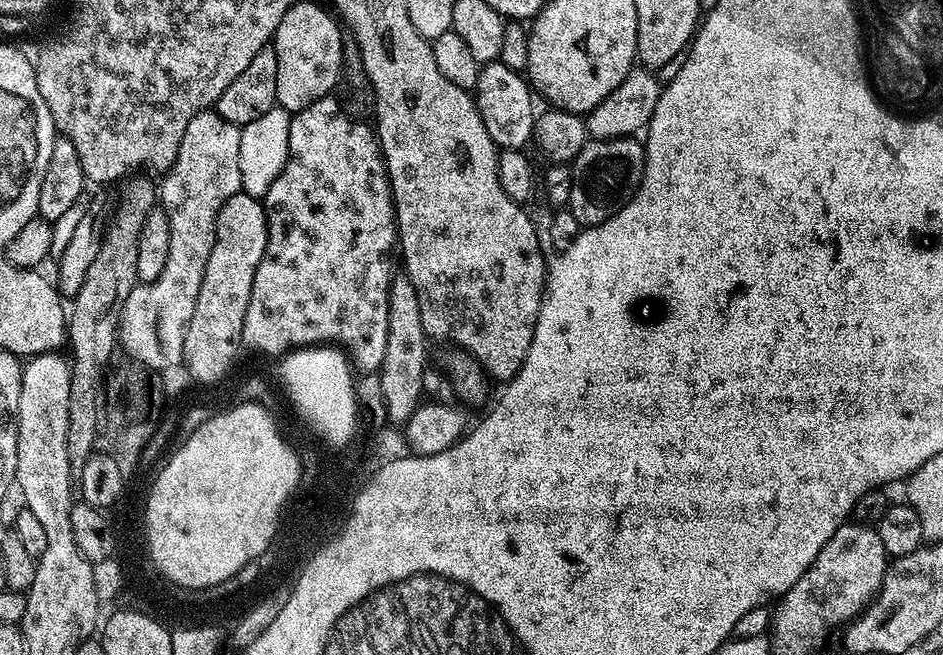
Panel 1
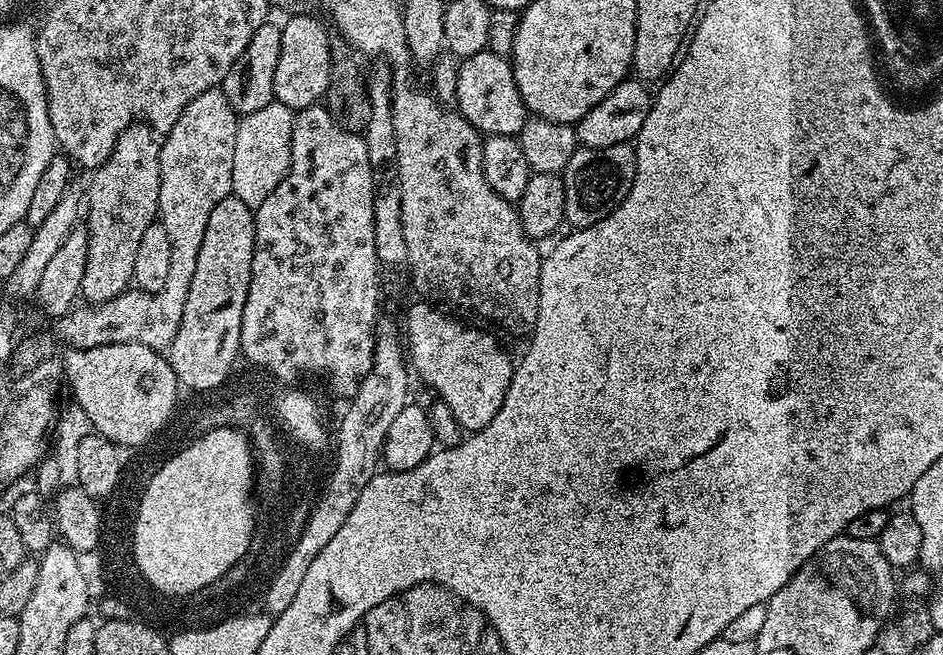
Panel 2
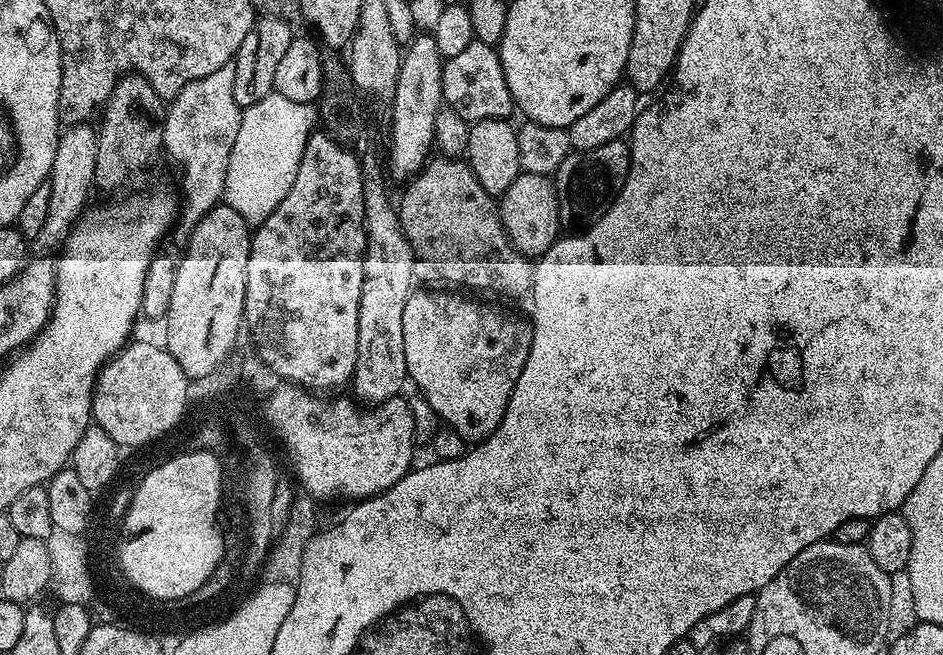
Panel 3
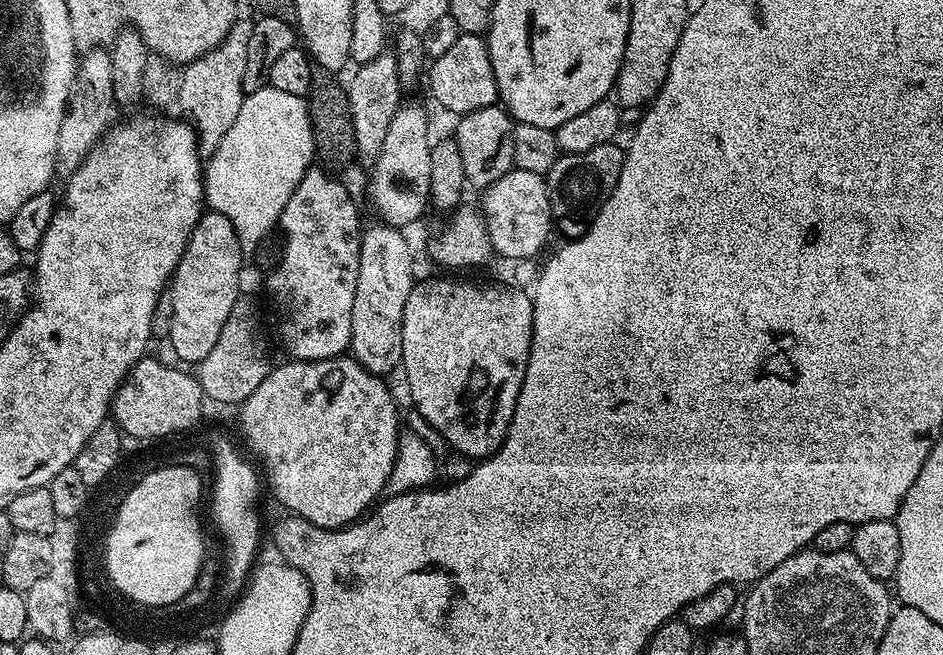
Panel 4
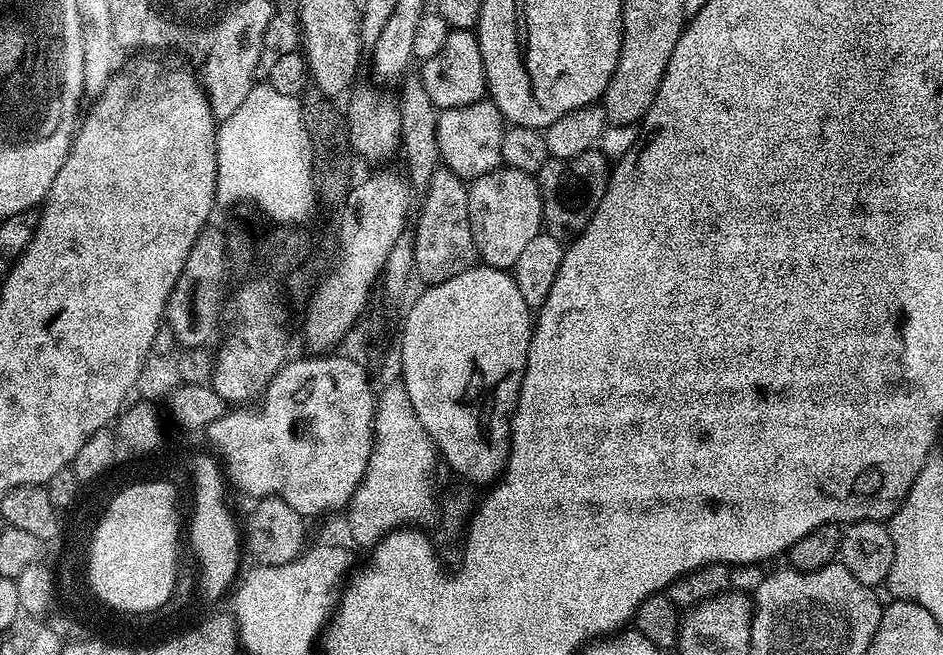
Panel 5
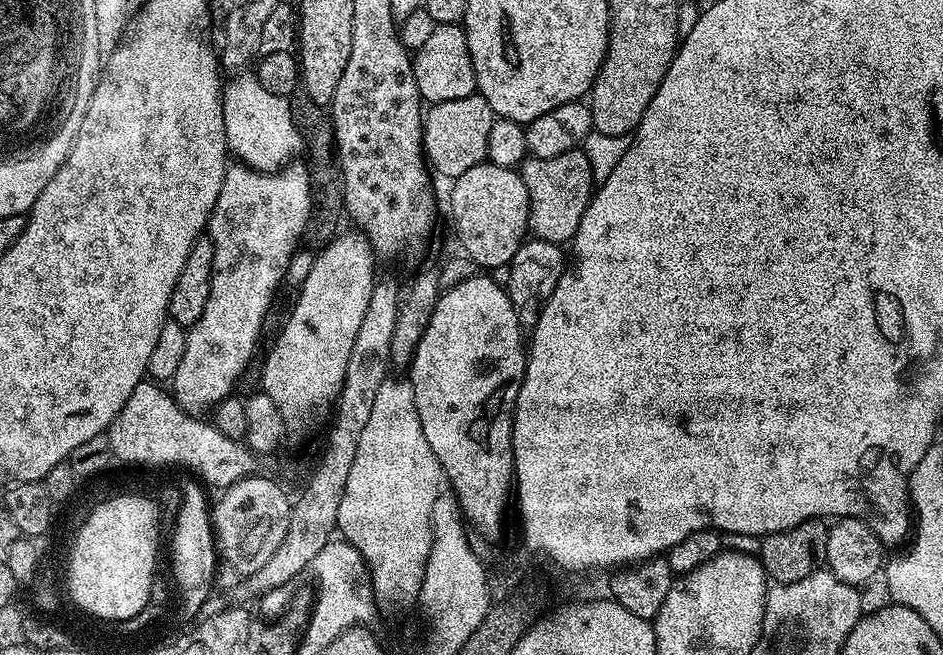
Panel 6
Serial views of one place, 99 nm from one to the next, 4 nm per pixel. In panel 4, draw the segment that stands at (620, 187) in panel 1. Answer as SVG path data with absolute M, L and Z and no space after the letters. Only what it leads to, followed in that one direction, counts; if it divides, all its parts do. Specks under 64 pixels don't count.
M613 142L594 146L594 150L586 150L586 154L561 155L560 159L556 160L554 166L548 171L546 179L554 228L557 233L561 232L564 238L576 240L578 237L584 236L588 232L593 218L598 214L598 210L602 210L606 198L614 190L614 186L618 182L618 174L622 174L622 166L624 165L625 149L621 145L619 148L618 145L619 143Z

